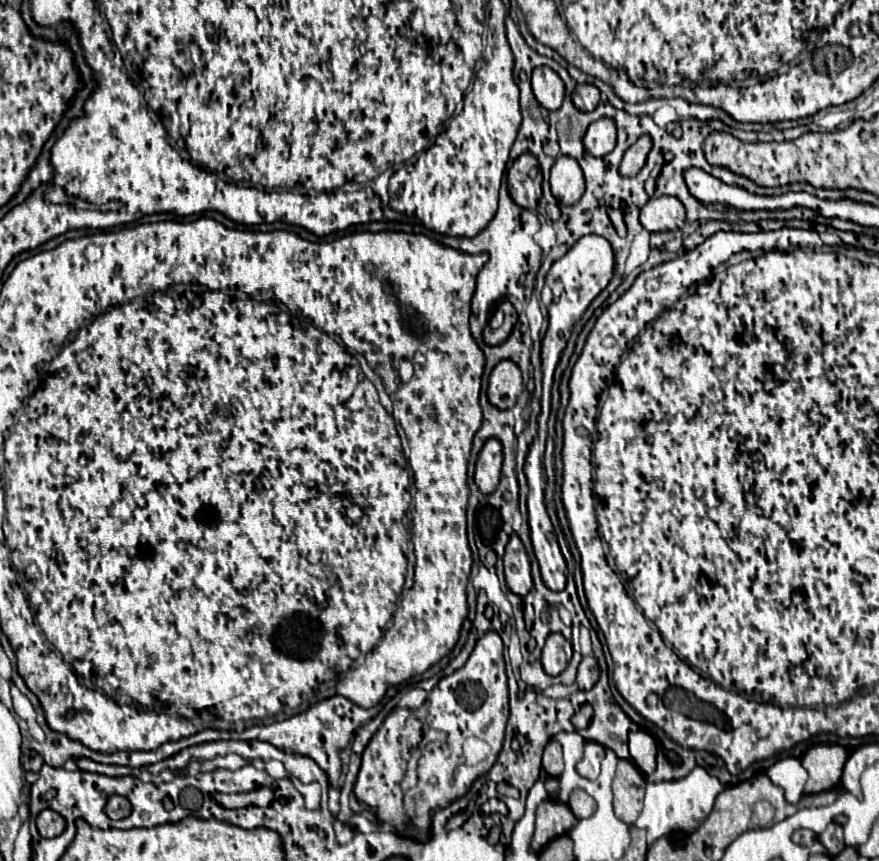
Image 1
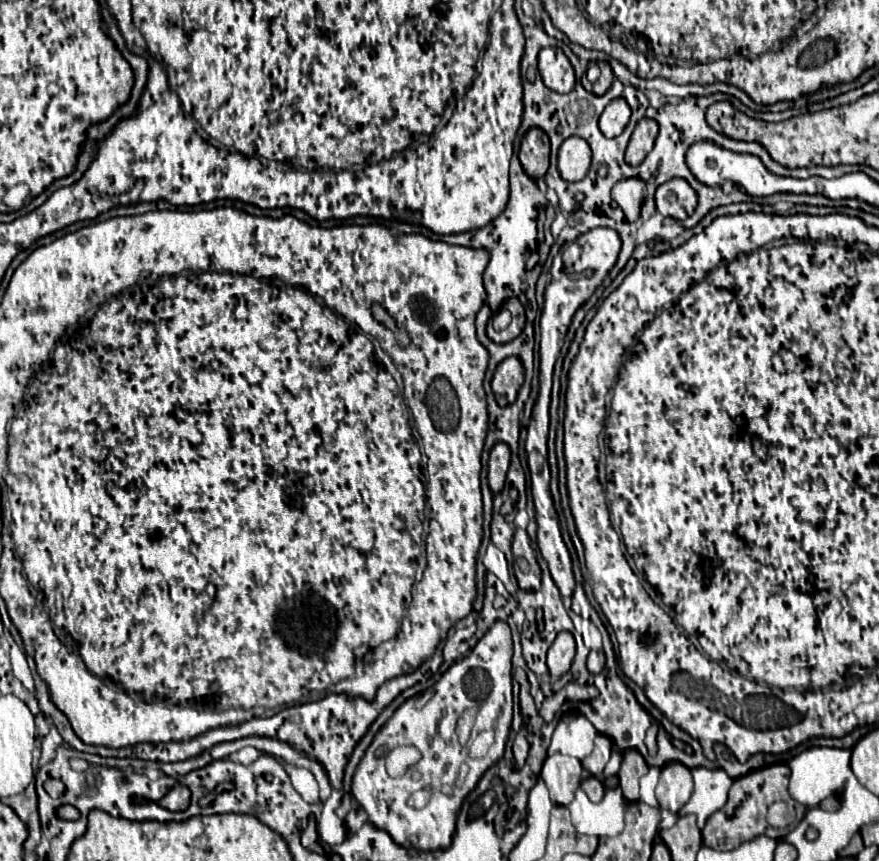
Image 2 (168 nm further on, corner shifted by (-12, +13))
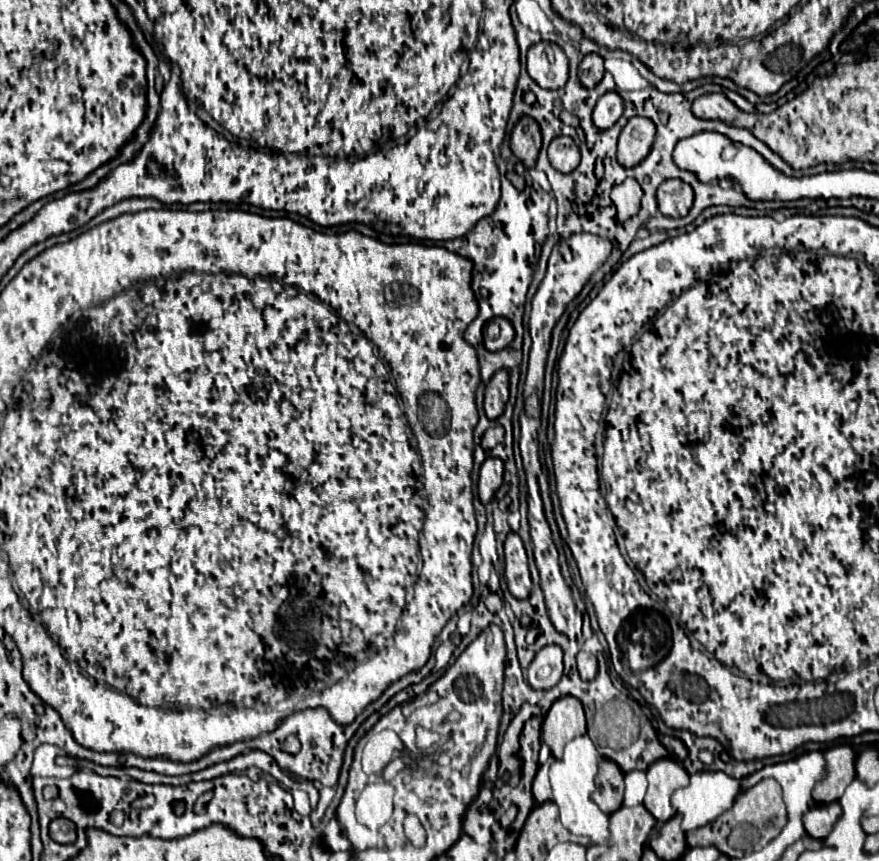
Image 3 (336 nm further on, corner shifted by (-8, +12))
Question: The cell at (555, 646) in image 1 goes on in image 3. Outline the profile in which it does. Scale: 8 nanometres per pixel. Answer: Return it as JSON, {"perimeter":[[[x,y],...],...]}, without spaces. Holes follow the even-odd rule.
{"perimeter":[[[557,645],[543,647],[527,667],[525,681],[533,689],[551,689],[563,673],[563,651]]]}

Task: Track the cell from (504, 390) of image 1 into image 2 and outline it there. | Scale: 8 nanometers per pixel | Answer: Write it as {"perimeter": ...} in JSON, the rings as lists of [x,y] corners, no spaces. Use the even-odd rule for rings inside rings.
{"perimeter":[[[517,356],[505,358],[505,360],[497,366],[495,376],[493,376],[493,382],[491,382],[497,402],[499,402],[501,406],[515,402],[517,392],[519,392],[523,380],[525,380],[525,368],[523,368],[521,360],[519,360]]]}

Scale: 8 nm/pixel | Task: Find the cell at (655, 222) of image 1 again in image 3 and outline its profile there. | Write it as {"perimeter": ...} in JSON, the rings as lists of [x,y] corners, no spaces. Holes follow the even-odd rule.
{"perimeter":[[[667,179],[657,189],[659,211],[667,217],[685,217],[693,205],[693,189],[681,179]]]}

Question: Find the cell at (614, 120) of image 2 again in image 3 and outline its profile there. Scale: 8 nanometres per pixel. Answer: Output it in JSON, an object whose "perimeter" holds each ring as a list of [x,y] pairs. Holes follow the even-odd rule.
{"perimeter":[[[607,91],[599,97],[595,111],[593,111],[593,123],[599,129],[609,129],[619,117],[623,115],[623,99],[617,91]]]}

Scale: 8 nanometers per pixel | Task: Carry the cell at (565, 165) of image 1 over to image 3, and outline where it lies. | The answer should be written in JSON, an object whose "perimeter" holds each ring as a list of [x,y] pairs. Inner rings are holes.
{"perimeter":[[[565,135],[555,137],[555,139],[551,141],[547,153],[549,153],[551,165],[553,165],[557,171],[561,171],[561,173],[571,173],[573,169],[577,169],[579,159],[581,159],[579,147],[575,145],[575,141],[573,141],[571,137],[565,137]]]}

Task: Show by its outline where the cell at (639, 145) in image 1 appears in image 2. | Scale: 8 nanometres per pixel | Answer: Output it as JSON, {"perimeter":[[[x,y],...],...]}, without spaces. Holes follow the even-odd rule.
{"perimeter":[[[651,118],[639,120],[639,124],[637,124],[637,128],[629,140],[627,152],[625,152],[627,164],[631,164],[631,166],[641,164],[643,158],[651,152],[655,138],[657,138],[657,122]]]}

